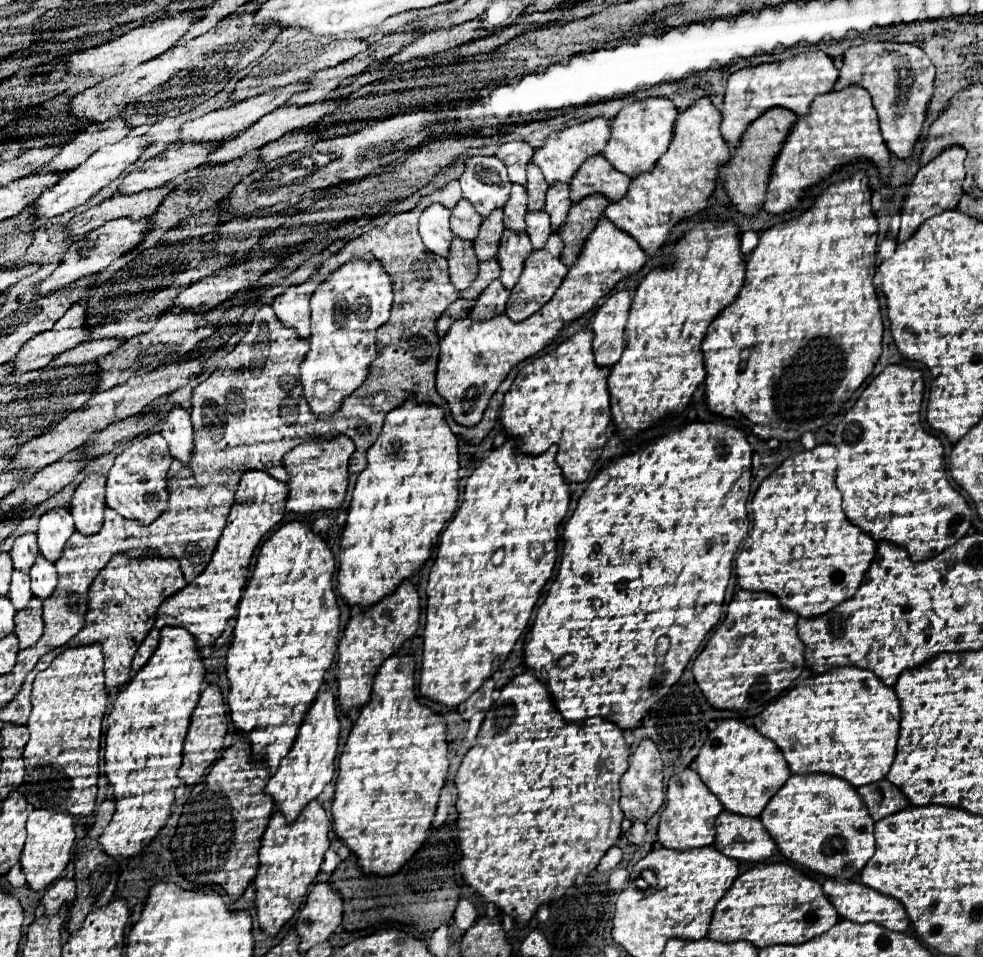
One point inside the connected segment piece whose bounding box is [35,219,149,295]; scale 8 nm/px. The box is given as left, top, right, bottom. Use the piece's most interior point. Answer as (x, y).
(85, 256)

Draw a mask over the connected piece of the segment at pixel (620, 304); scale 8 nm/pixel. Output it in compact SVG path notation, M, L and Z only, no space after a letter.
M619 289L605 299L591 319L591 329L595 333L593 353L595 363L601 367L611 367L619 361L625 347L625 323L631 307L629 289Z

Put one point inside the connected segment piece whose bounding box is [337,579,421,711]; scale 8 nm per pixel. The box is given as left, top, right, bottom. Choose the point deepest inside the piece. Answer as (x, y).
(373, 634)

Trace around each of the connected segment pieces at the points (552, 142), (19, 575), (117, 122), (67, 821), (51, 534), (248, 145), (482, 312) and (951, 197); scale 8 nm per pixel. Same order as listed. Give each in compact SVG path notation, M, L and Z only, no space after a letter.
M595 117L591 121L585 121L585 123L569 125L569 127L561 129L561 131L551 133L545 139L543 147L541 149L535 149L533 163L541 169L543 177L547 179L547 183L555 183L555 181L569 183L571 181L571 175L579 169L579 165L587 157L603 151L603 143L607 143L607 135L609 135L609 121L605 117Z
M13 569L11 575L11 589L9 589L9 599L13 601L13 607L19 611L21 607L27 607L29 599L31 599L31 587L29 587L29 579L27 579L27 571L21 569Z
M111 117L103 123L93 123L85 131L81 131L73 141L61 145L59 155L55 155L45 167L53 173L65 173L71 167L83 163L89 155L93 155L103 145L121 141L127 133L129 129L125 127L123 117Z
M33 809L27 819L27 841L21 853L21 867L27 875L27 885L33 891L41 891L49 887L55 879L61 877L61 871L71 859L71 849L75 843L75 827L73 817L65 811L47 811L47 809Z
M57 507L51 509L47 513L43 513L39 517L39 551L43 553L43 557L47 557L49 561L59 559L67 539L73 535L75 525L71 519L69 509L65 507Z
M331 97L331 99L327 99L327 101L317 101L317 103L311 103L311 105L305 105L305 107L283 105L283 107L275 109L275 111L271 111L269 115L265 115L265 117L261 117L257 123L253 123L247 131L243 131L243 133L239 133L237 137L231 137L231 139L223 141L219 147L215 147L215 149L207 155L207 163L201 165L201 167L197 167L197 169L193 169L193 171L189 171L187 175L191 177L191 173L201 173L201 171L205 171L205 169L211 169L211 167L217 167L217 165L225 165L225 163L229 163L229 161L233 161L233 159L239 159L239 157L243 157L243 155L249 155L249 153L261 149L263 145L281 139L287 131L321 123L321 117L327 115L327 113L331 113L331 111L335 109L335 99L339 99L339 97Z
M493 279L475 299L475 307L469 311L469 317L471 319L491 319L491 315L503 313L507 295L509 291L499 283L499 279Z
M951 145L917 171L917 175L913 177L913 181L907 187L909 193L907 193L903 207L901 207L901 213L899 213L901 215L901 229L899 229L899 237L897 237L899 241L911 237L911 233L929 217L957 207L961 193L963 193L961 185L965 179L965 169L963 169L965 153L967 151L961 145Z

